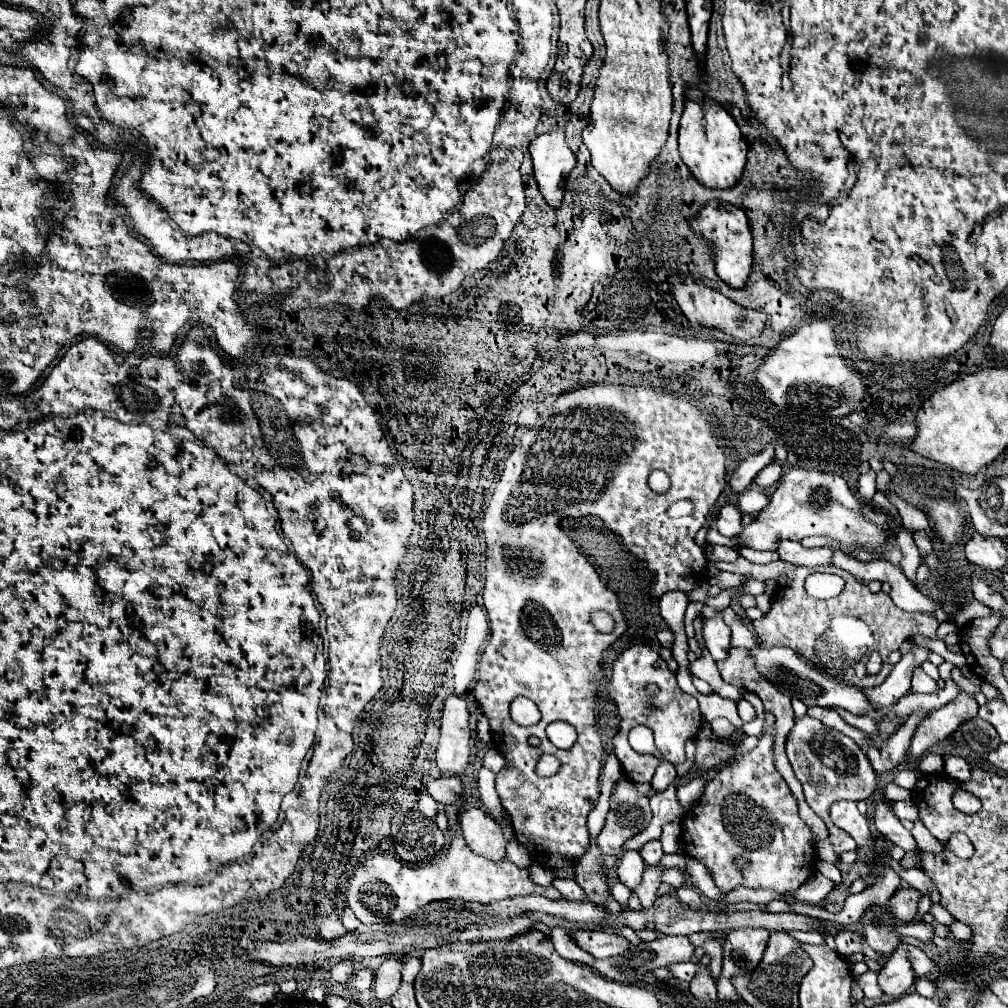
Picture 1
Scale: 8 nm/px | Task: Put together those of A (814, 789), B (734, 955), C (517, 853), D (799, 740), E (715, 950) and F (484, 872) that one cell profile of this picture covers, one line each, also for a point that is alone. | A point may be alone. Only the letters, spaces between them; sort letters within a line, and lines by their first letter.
A D
B
C
E
F

